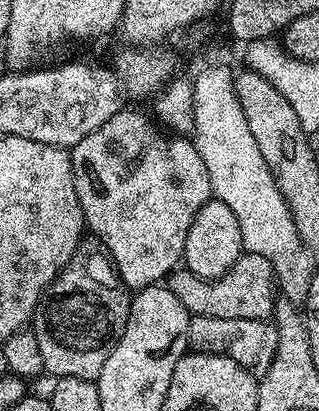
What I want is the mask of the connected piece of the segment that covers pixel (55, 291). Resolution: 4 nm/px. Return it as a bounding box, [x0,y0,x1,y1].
[33,238,131,381]

